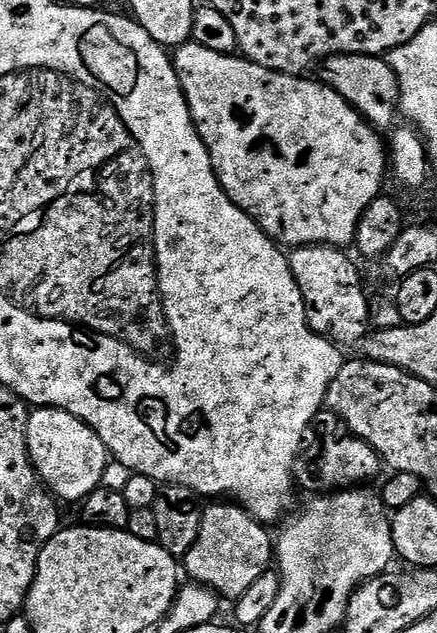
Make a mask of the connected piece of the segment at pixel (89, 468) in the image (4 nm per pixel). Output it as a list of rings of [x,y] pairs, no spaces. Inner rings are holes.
[[[40,406],[31,410],[27,425],[27,447],[39,481],[47,487],[56,499],[82,503],[102,484],[102,473],[109,461],[109,455],[101,436],[89,428],[77,416],[52,406]]]

